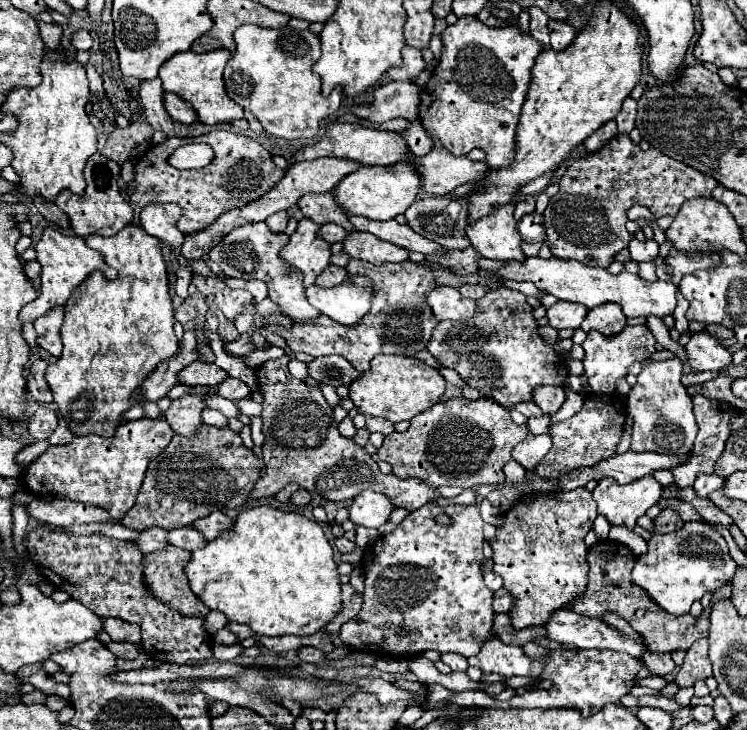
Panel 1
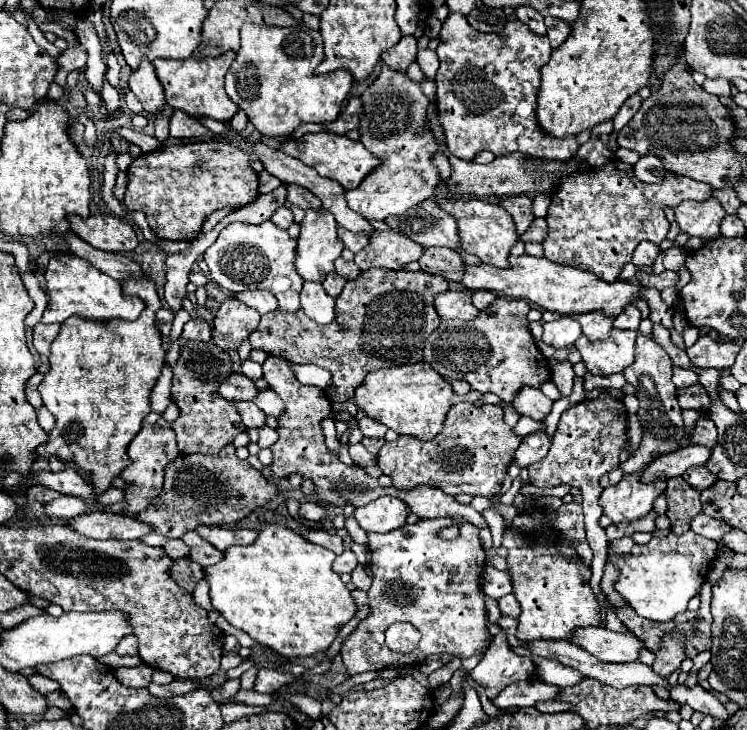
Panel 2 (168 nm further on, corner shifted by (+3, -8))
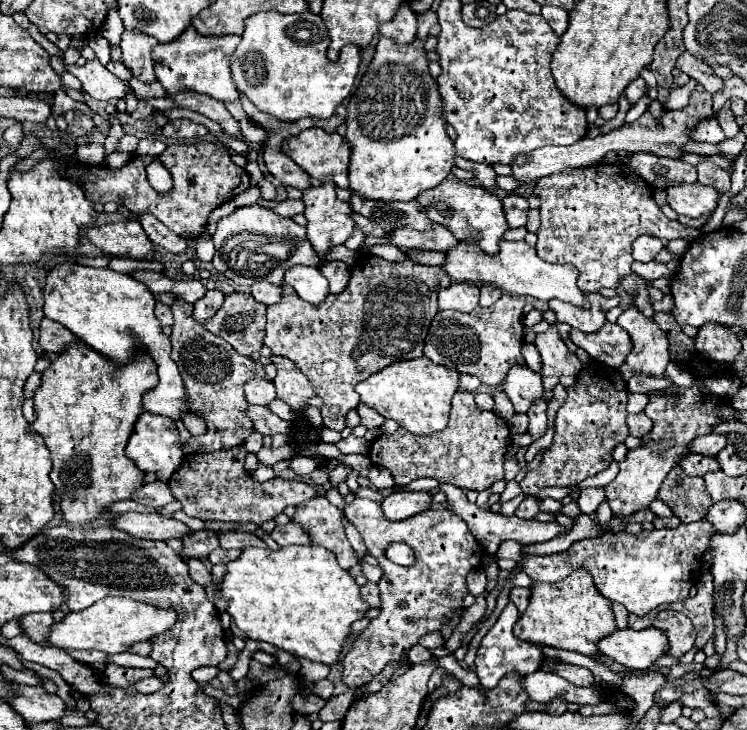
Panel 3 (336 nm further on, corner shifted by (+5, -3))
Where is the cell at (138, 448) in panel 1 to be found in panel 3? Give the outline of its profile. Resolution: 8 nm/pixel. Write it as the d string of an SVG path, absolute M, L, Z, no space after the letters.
M142 412L134 424L132 430L132 438L126 446L126 456L142 470L142 472L154 472L158 476L158 480L168 482L172 472L176 472L176 468L182 464L182 450L180 450L180 436L176 430L176 422L168 416L162 414L150 414L150 412Z

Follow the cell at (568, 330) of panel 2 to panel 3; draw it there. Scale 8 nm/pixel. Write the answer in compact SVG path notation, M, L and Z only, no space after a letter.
M550 326L546 332L538 334L534 344L536 344L536 348L540 352L540 358L542 358L542 368L540 368L542 378L548 378L548 376L558 376L558 378L576 376L580 372L582 362L560 340L554 326Z

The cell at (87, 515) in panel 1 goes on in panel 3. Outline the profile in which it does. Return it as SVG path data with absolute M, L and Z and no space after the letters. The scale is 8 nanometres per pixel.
M126 512L116 518L114 526L126 530L136 538L146 538L146 540L170 540L170 538L182 540L184 536L192 534L192 530L188 530L186 524L174 518L166 518L162 514Z

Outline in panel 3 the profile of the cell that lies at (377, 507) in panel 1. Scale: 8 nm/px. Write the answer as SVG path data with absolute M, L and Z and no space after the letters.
M396 492L384 498L382 510L388 520L406 520L432 508L432 496L428 492Z

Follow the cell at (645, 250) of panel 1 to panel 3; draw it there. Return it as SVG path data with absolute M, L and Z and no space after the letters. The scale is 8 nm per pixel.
M640 236L634 246L632 246L632 256L634 260L638 262L650 262L656 258L656 254L664 248L662 240L660 238L654 238L654 236Z

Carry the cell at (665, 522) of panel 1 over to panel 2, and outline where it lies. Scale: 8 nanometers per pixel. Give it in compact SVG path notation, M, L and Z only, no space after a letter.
M682 477L668 479L666 487L666 499L668 499L668 519L670 519L670 531L674 535L682 535L690 529L690 521L702 511L700 505L700 493L686 485Z

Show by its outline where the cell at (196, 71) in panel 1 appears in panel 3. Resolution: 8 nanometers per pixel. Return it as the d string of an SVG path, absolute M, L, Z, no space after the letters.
M188 28L176 40L172 40L172 44L158 44L152 50L156 78L162 82L168 94L192 90L192 92L208 94L220 102L236 100L240 94L236 90L236 84L232 82L230 58L238 44L240 44L240 36L206 38L206 36L200 36L194 28Z

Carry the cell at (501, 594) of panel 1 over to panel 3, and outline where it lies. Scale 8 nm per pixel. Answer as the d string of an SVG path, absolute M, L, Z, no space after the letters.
M512 588L510 600L516 604L516 608L520 612L524 612L526 606L528 606L528 602L530 602L530 588Z

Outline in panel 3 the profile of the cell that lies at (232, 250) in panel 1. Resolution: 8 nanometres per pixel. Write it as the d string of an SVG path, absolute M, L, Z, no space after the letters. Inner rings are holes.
M260 204L240 206L232 214L224 216L218 222L218 230L212 236L212 240L216 244L216 254L212 260L214 270L230 278L234 284L242 284L242 286L250 286L250 274L270 284L282 284L284 272L294 264L312 264L312 266L320 264L318 252L312 248L310 240L306 238L306 228L296 224L292 218L284 218ZM262 242L292 242L292 252L286 260L276 260L262 252L264 246Z

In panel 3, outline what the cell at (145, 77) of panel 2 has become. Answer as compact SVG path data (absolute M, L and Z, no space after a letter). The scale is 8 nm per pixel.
M124 30L122 42L120 42L122 60L132 70L134 78L138 78L142 82L154 82L156 80L152 58L150 58L150 52L156 44L158 44L158 40L152 36L144 36L144 32Z

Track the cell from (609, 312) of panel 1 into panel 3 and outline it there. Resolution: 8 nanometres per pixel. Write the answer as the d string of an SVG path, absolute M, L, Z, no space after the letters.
M598 292L596 294L584 294L584 298L588 300L588 306L578 308L560 300L550 300L548 306L550 310L556 314L558 322L566 322L572 328L578 328L582 332L596 332L604 326L606 322L606 312L614 306L618 306L620 298L604 298Z

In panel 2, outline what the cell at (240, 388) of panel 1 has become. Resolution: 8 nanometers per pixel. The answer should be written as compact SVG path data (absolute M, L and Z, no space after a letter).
M230 401L230 403L238 409L242 423L246 427L262 427L266 423L266 415L252 401Z

